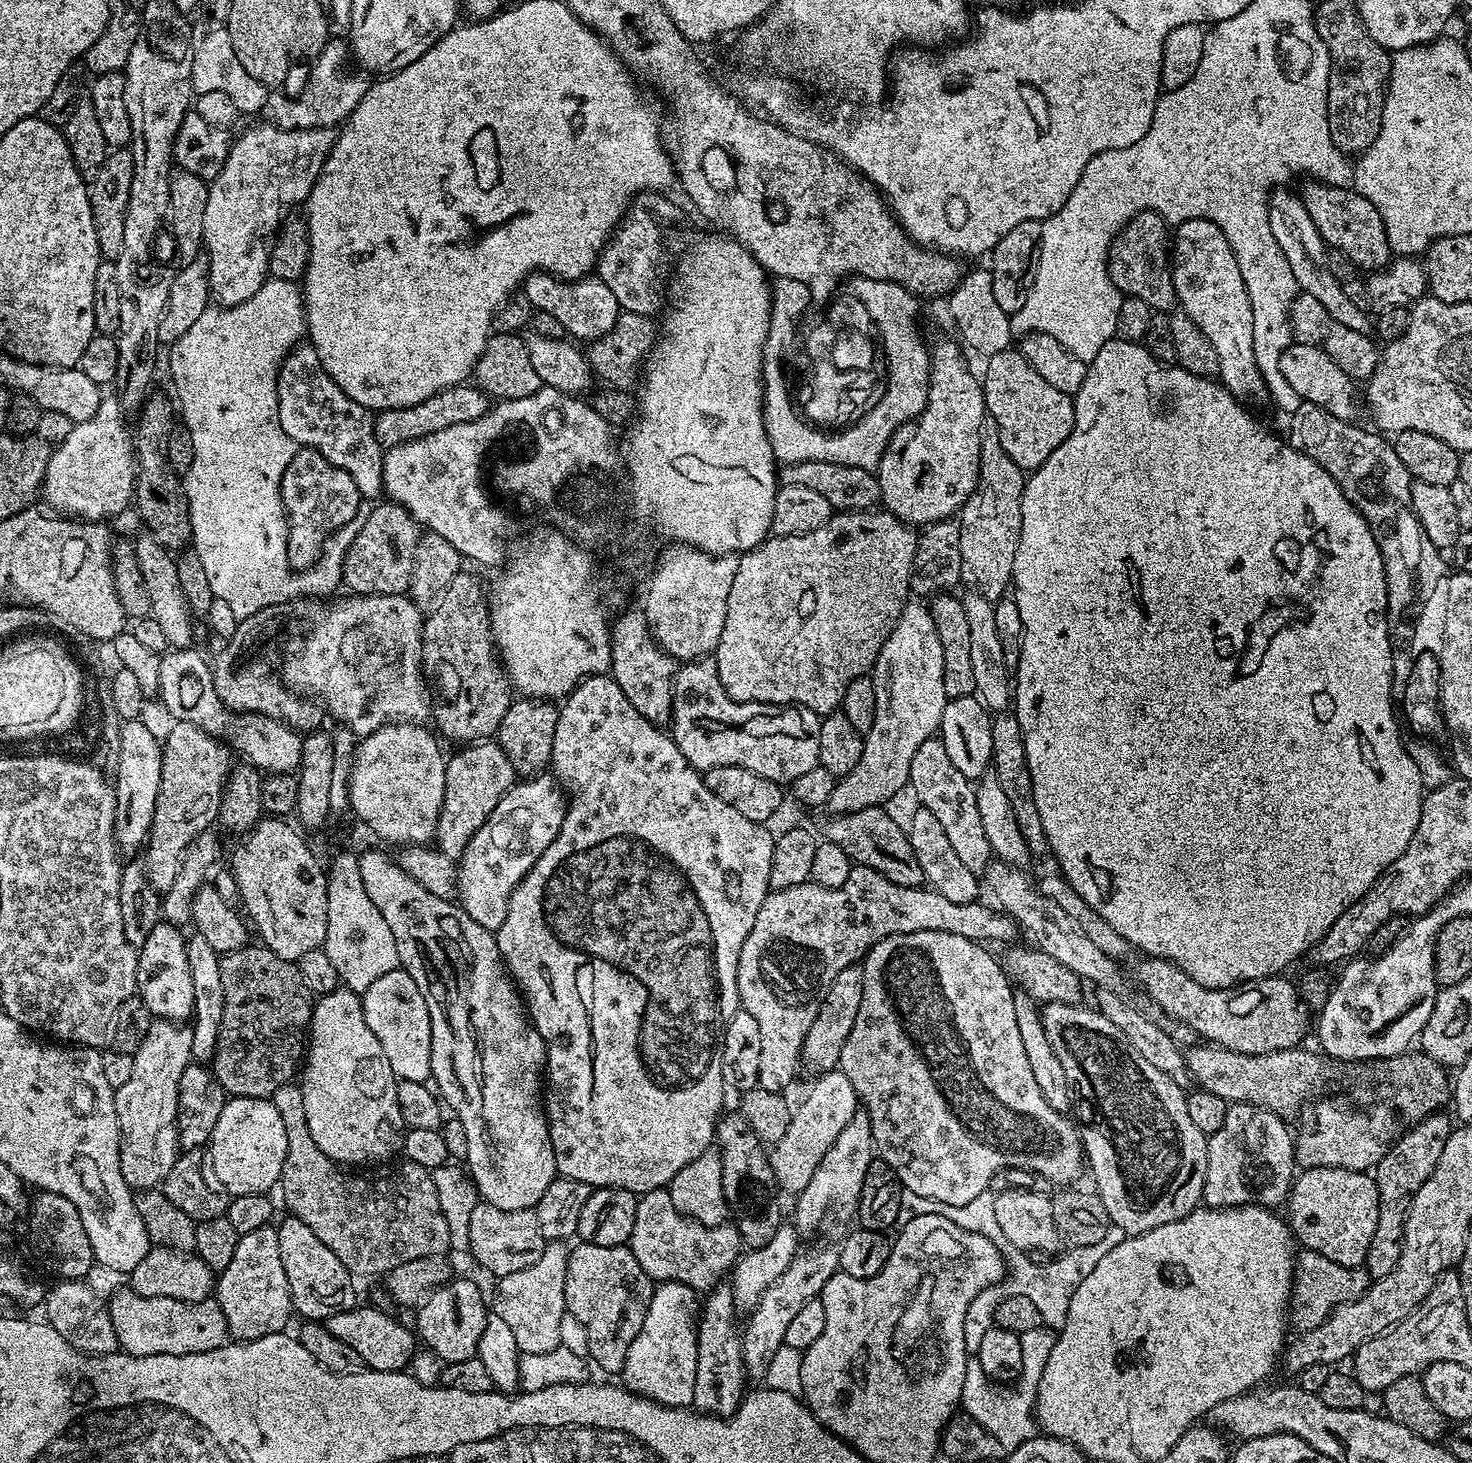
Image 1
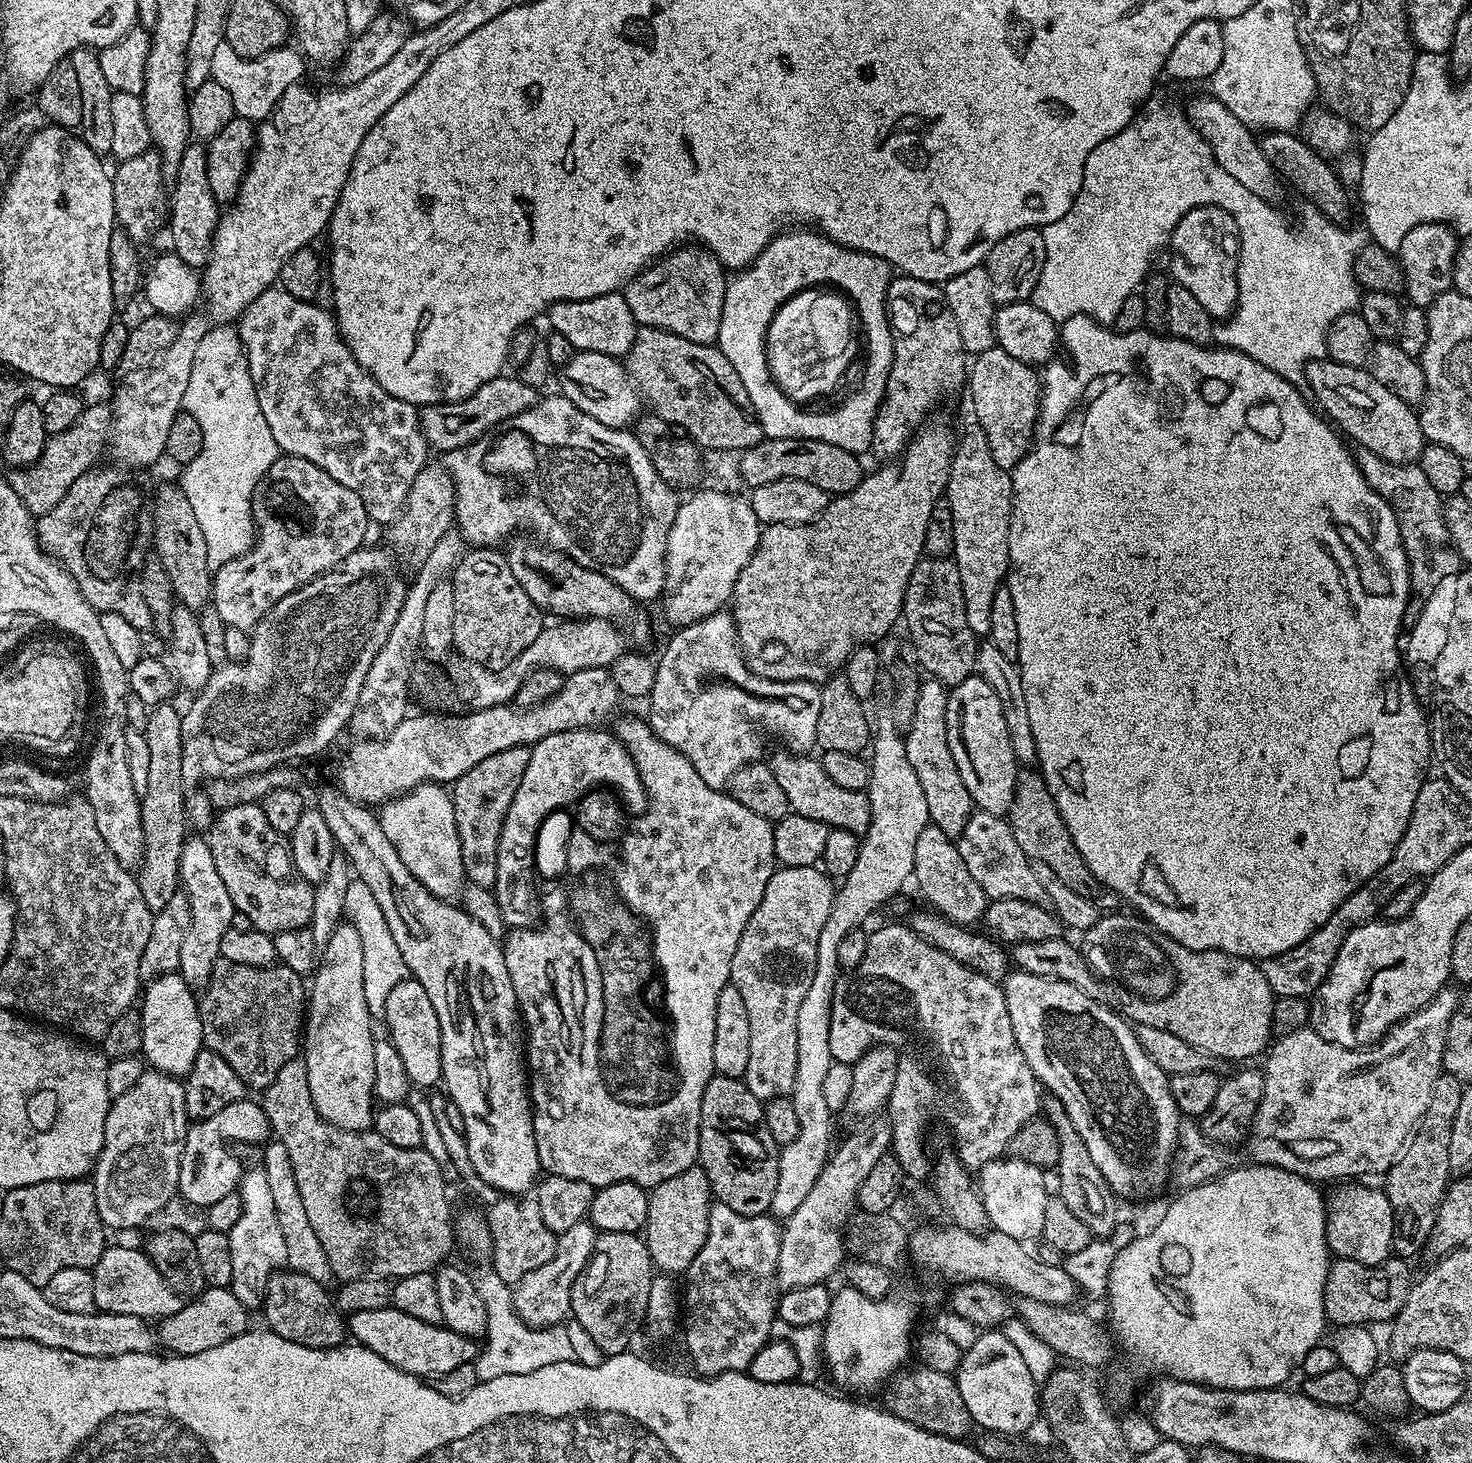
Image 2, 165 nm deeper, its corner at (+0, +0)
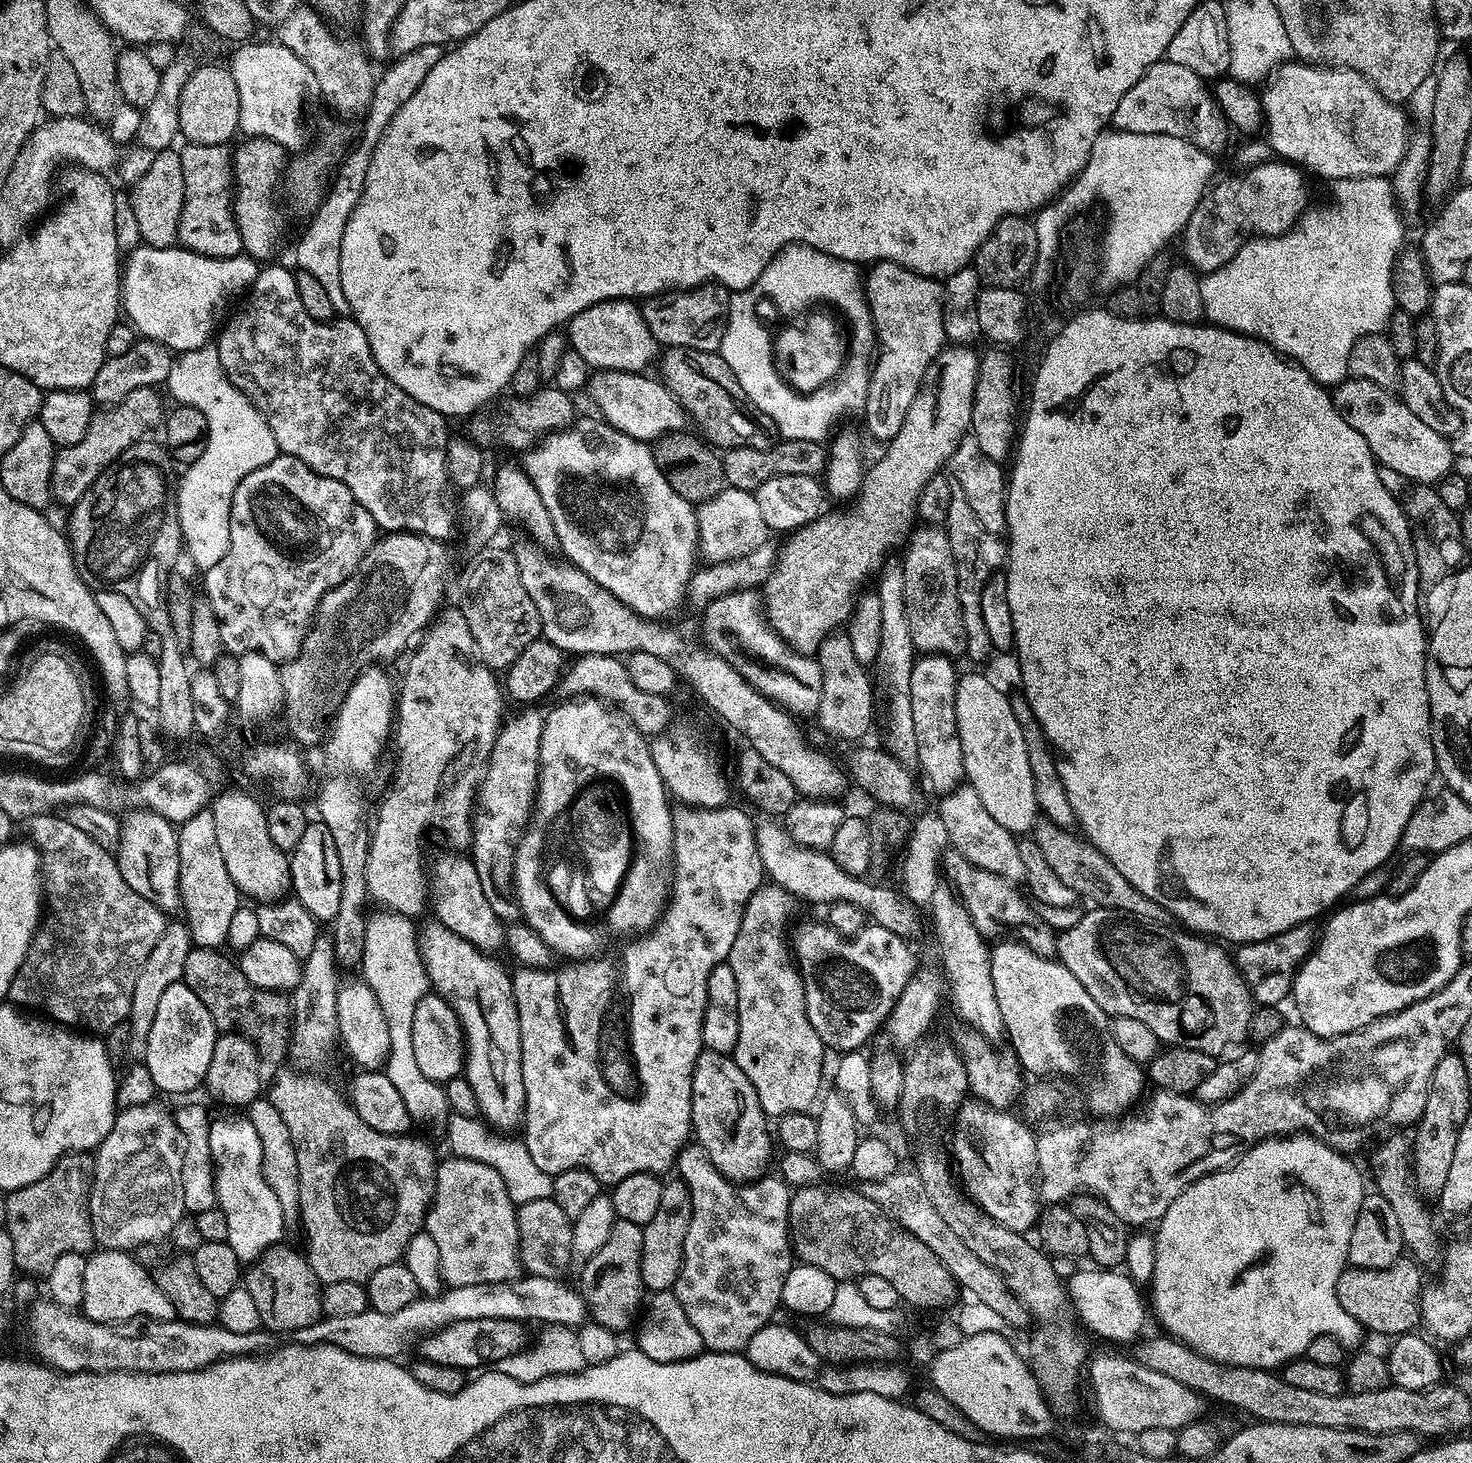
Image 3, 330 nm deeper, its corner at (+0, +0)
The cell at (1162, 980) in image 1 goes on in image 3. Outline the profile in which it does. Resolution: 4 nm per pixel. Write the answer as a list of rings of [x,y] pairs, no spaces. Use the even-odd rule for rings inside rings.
[[[1093,907],[1091,910],[1085,911],[1084,916],[1078,922],[1078,926],[1070,926],[1068,930],[1057,935],[1056,956],[1060,963],[1066,966],[1066,970],[1070,970],[1070,974],[1074,974],[1074,978],[1078,978],[1078,982],[1082,982],[1082,986],[1086,986],[1086,994],[1090,994],[1090,998],[1094,998],[1094,1002],[1109,1017],[1138,1018],[1138,1022],[1146,1022],[1146,1026],[1150,1026],[1153,1037],[1161,1045],[1202,1050],[1206,1054],[1219,1057],[1223,1048],[1228,1048],[1231,1044],[1238,1043],[1240,1039],[1243,1041],[1247,1037],[1250,1018],[1254,1011],[1252,994],[1248,991],[1244,980],[1241,979],[1240,971],[1236,969],[1233,957],[1229,953],[1227,956],[1220,949],[1223,947],[1219,943],[1209,942],[1205,937],[1193,934],[1188,930],[1175,932],[1174,929],[1175,927],[1167,924],[1149,924],[1143,920],[1137,920],[1135,916],[1127,916],[1124,912],[1119,912],[1113,908]]]

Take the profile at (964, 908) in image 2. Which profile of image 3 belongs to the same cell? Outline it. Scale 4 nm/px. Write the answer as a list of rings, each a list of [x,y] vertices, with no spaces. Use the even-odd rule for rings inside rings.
[[[940,886],[930,905],[936,936],[940,939],[940,960],[944,963],[942,975],[947,981],[946,992],[952,996],[952,1008],[973,1028],[984,1036],[1001,1035],[1004,1032],[1002,1014],[998,1010],[998,998],[994,998],[994,982],[990,978],[990,948],[985,937],[974,926],[970,914],[960,903],[951,887]]]

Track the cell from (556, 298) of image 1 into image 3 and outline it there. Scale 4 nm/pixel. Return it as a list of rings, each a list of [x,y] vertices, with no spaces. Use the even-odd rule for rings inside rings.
[[[631,299],[603,300],[594,306],[586,306],[586,310],[568,321],[566,335],[571,351],[582,354],[592,370],[643,373],[658,360],[654,334],[650,334],[650,326],[646,326],[641,305]]]

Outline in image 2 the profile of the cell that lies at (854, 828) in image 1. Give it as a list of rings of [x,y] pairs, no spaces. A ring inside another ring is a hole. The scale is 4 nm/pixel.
[[[791,750],[776,752],[770,759],[770,767],[774,778],[778,778],[778,786],[786,794],[789,809],[802,818],[814,818],[814,822],[827,824],[829,828],[841,828],[863,837],[868,831],[868,823],[872,821],[870,802],[864,792],[846,790],[838,786],[838,782],[830,782],[826,770],[822,770],[819,759],[808,754],[797,754]]]

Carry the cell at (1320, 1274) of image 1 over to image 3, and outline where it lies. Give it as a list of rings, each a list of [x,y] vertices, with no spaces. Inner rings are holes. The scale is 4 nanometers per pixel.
[[[1401,1258],[1388,1268],[1353,1268],[1345,1267],[1338,1278],[1336,1293],[1342,1310],[1360,1323],[1361,1329],[1381,1332],[1388,1338],[1395,1338],[1404,1333],[1411,1333],[1415,1324],[1421,1323],[1420,1297],[1426,1281],[1420,1277],[1421,1265],[1411,1258]]]

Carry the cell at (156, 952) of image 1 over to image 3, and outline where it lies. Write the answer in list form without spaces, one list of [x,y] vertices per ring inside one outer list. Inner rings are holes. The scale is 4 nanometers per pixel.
[[[183,982],[170,986],[158,1001],[158,1014],[154,1014],[154,1026],[150,1026],[150,1038],[142,1063],[154,1077],[154,1086],[164,1092],[192,1092],[208,1079],[210,1054],[214,1054],[214,1042],[218,1026],[212,1021],[210,1010],[202,1006],[202,998]]]

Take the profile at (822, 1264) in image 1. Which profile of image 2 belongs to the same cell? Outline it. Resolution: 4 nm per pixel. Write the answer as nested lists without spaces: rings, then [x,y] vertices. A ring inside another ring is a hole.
[[[864,1118],[857,1124],[860,1125],[841,1144],[839,1141],[835,1145],[802,1206],[798,1206],[798,1210],[783,1221],[776,1267],[777,1289],[825,1283],[829,1279],[827,1276],[835,1272],[837,1275],[838,1269],[845,1263],[845,1231],[858,1208],[858,1190],[878,1158],[889,1155],[892,1146],[892,1128],[887,1119]]]

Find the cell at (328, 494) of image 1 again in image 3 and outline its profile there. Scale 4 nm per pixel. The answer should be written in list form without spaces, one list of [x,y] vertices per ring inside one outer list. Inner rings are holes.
[[[278,454],[270,462],[266,462],[266,466],[246,474],[246,478],[242,478],[242,482],[238,482],[238,490],[234,490],[234,498],[230,506],[230,546],[226,550],[226,554],[222,554],[222,562],[210,566],[203,573],[204,592],[208,595],[205,596],[206,602],[214,610],[220,623],[225,653],[239,658],[247,652],[257,652],[275,662],[287,662],[295,659],[300,653],[300,648],[304,645],[309,629],[314,624],[325,594],[355,574],[377,539],[378,529],[374,518],[368,513],[366,506],[362,506],[356,501],[354,494],[350,494],[348,487],[334,478],[326,478],[322,474],[318,474],[313,468],[306,466],[306,462],[302,462],[298,458]]]

